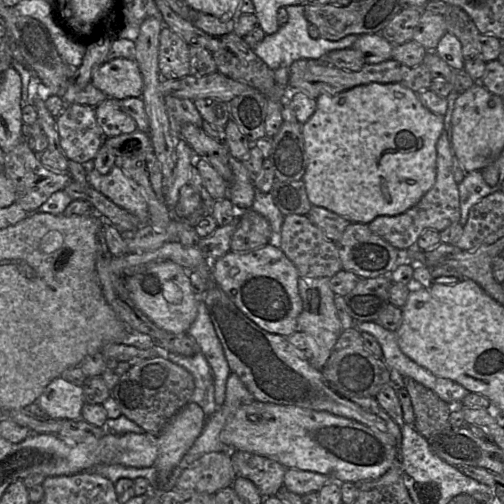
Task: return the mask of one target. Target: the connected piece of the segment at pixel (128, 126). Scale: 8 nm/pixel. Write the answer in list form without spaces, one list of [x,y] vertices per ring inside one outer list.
[[[105,99],[95,107],[95,115],[106,137],[116,137],[138,130],[135,120],[120,108],[118,99]]]

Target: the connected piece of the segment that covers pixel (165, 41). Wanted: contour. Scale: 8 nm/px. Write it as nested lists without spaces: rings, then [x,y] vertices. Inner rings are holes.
[[[163,26],[159,36],[159,70],[166,80],[190,74],[189,44],[168,26]]]

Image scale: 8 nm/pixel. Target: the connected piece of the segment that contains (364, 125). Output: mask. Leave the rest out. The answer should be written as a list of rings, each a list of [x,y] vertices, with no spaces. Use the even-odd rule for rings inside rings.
[[[369,83],[359,85],[336,95],[322,94],[317,99],[314,114],[302,125],[304,148],[308,164],[303,176],[306,193],[313,206],[325,208],[348,221],[369,224],[378,216],[397,216],[415,206],[422,197],[433,187],[436,181],[436,143],[444,130],[442,115],[435,114],[424,107],[417,93],[399,83]]]

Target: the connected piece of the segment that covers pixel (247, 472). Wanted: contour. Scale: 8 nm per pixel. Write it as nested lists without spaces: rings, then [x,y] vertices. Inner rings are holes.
[[[231,451],[237,477],[252,481],[264,498],[274,497],[283,487],[286,468],[269,458],[250,452]]]

